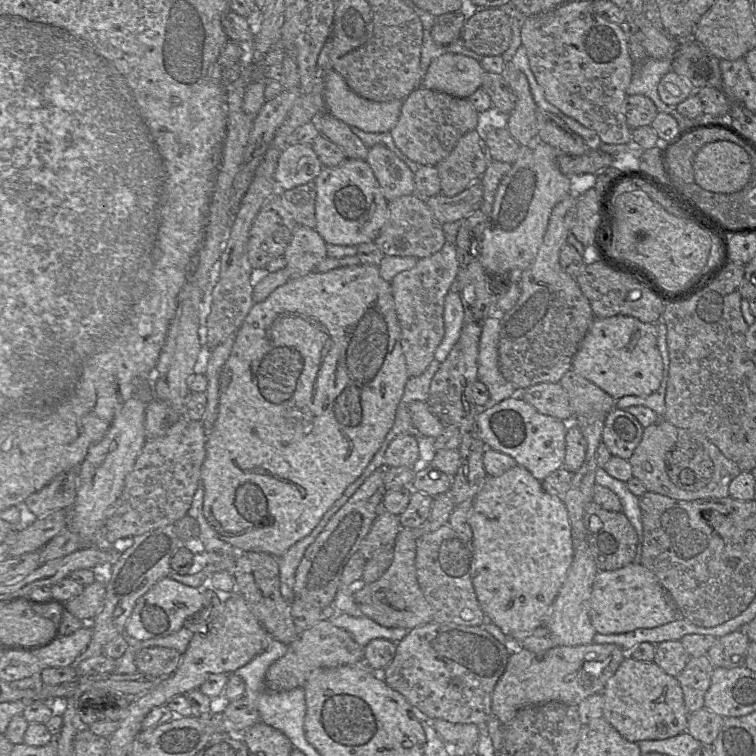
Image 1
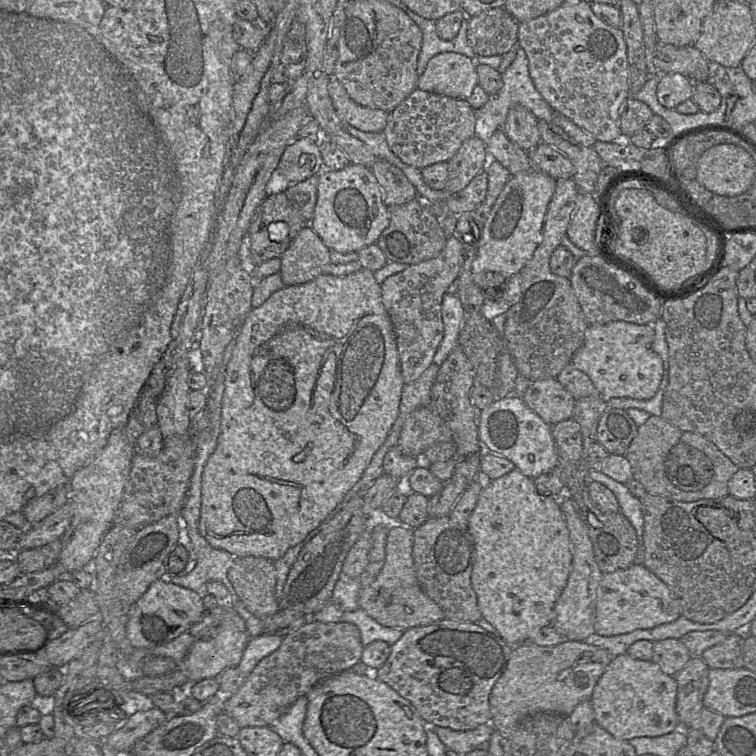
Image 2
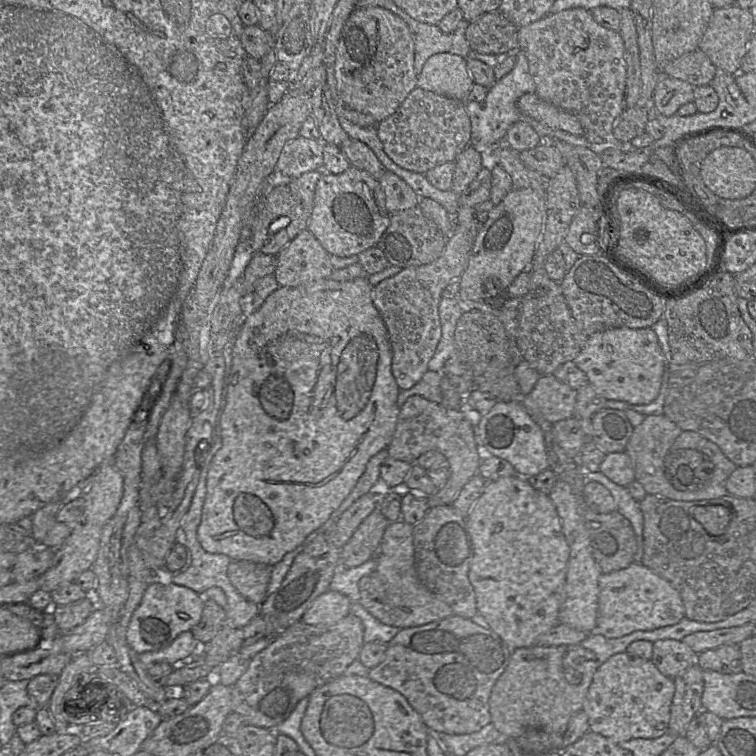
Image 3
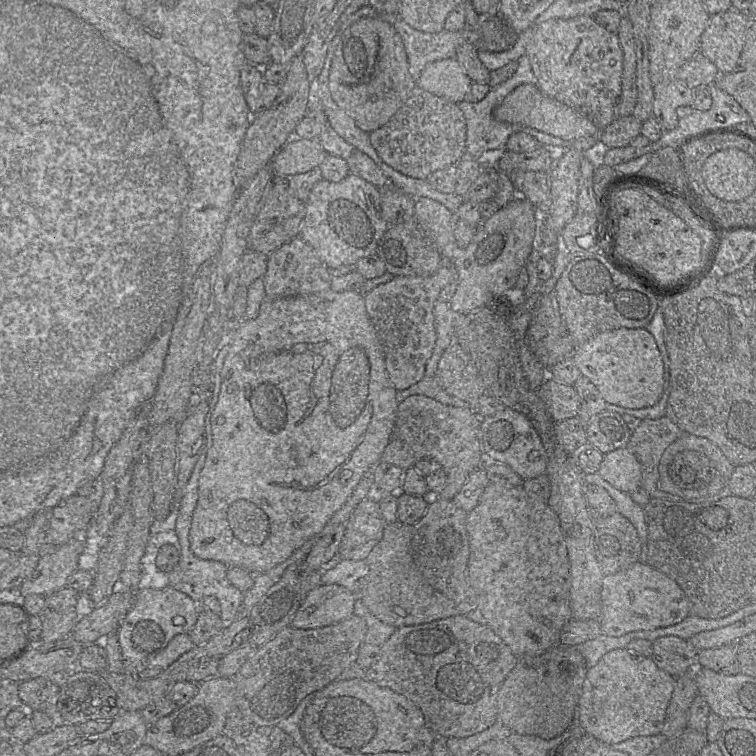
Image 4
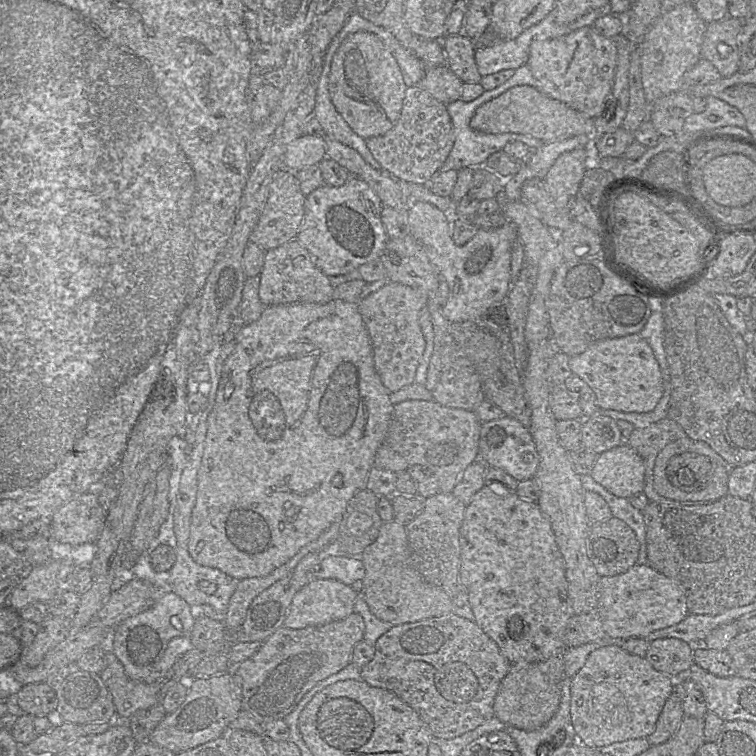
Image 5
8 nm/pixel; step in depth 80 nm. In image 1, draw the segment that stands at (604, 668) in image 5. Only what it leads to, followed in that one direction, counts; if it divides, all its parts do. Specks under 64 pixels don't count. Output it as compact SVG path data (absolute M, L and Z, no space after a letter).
M627 655L607 681L602 696L603 717L630 742L662 740L687 730L689 713L681 685L654 661L639 661Z

